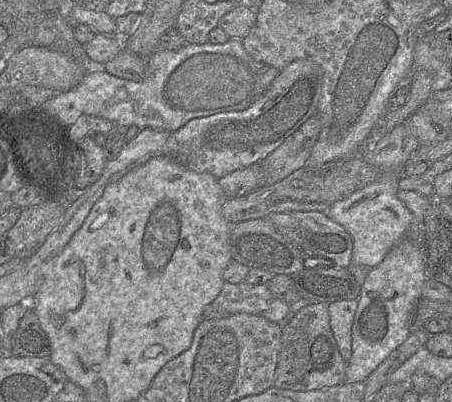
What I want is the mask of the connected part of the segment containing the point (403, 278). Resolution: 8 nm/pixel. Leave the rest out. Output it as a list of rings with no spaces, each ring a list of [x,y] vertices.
[[[401,189],[397,197],[412,213],[413,222],[406,236],[393,246],[379,265],[370,270],[361,286],[352,324],[352,355],[347,362],[345,383],[365,380],[408,338],[411,321],[427,280],[423,220],[432,197]]]

